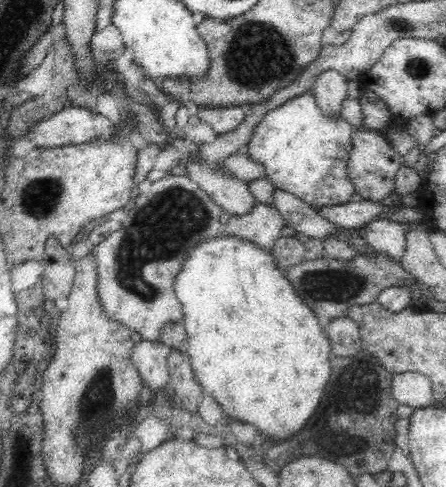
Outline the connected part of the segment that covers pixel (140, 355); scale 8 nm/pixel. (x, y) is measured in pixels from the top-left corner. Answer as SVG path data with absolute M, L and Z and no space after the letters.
M142 339L136 343L131 352L131 358L140 375L141 381L154 390L162 390L168 386L169 364L167 361L171 348L161 340L150 342Z

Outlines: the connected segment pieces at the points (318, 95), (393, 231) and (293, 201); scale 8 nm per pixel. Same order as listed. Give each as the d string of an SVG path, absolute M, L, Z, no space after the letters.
M328 70L318 76L310 94L326 119L340 119L342 101L348 97L348 80L336 70Z
M386 219L373 220L366 227L365 239L375 252L399 260L406 248L406 223Z
M274 190L270 204L281 214L287 226L292 226L308 238L320 238L322 241L326 236L338 232L338 226L321 217L315 208L291 193Z

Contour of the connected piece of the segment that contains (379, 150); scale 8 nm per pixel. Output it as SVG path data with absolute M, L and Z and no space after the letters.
M360 130L351 136L348 176L355 187L357 196L368 201L380 201L395 190L395 176L401 167L402 157L376 130Z

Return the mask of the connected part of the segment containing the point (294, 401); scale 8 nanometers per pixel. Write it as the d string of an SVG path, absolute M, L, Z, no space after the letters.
M218 234L216 238L210 238L206 242L198 242L198 246L194 246L194 250L188 252L188 258L182 262L182 268L176 274L173 288L176 298L182 303L182 322L186 334L184 347L192 365L194 378L197 384L208 394L211 394L212 398L222 407L226 416L226 423L227 421L237 420L254 426L258 432L265 436L267 444L284 442L284 440L292 438L294 434L298 434L302 430L302 426L310 420L314 410L318 408L318 402L324 394L326 382L331 376L331 344L320 327L318 317L313 313L313 310L306 306L306 303L302 302L302 299L295 294L293 286L285 276L285 271L278 270L275 267L271 250L262 250L253 242L246 242L228 234Z

